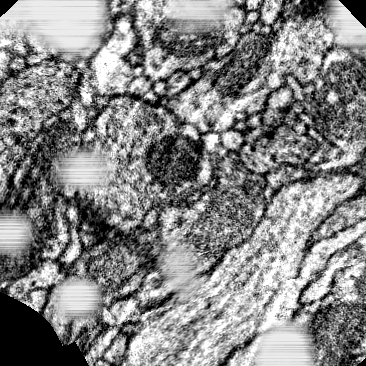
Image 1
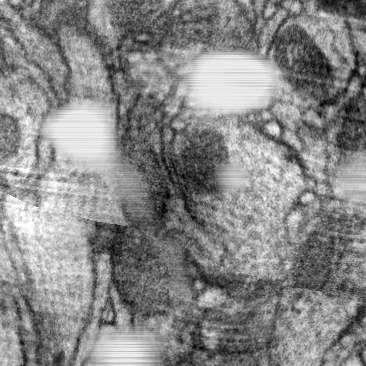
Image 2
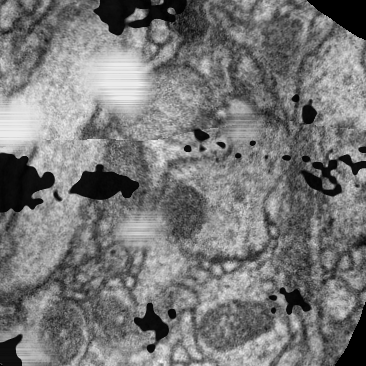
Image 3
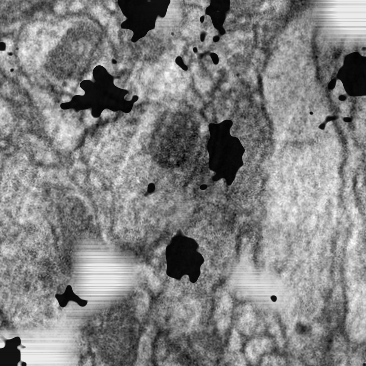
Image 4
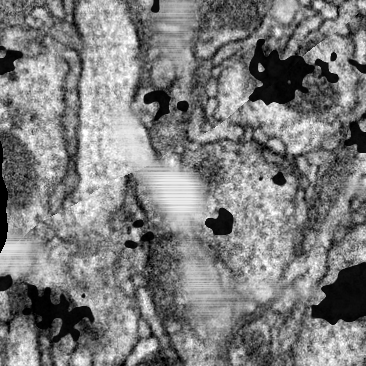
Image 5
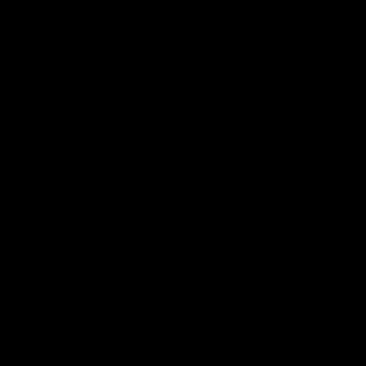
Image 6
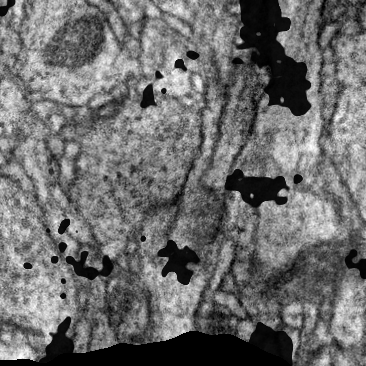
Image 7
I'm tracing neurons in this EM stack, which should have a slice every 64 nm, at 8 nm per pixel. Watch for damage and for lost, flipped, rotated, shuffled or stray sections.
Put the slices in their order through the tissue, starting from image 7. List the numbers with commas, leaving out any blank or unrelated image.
7, 5, 3, 2, 4, 1

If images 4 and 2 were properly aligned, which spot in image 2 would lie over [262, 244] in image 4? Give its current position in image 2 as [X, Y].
[87, 263]

